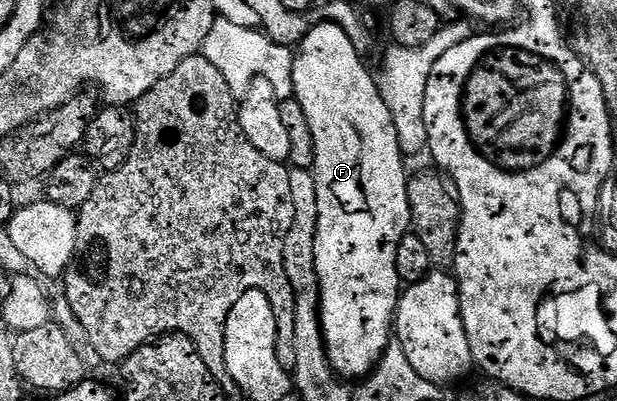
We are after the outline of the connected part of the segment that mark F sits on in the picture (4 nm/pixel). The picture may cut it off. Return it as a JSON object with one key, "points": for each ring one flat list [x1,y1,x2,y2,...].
{"points":[[324,20,320,25,313,26,304,36,304,40,298,43,294,56,294,67,292,68,294,97,297,98,300,108,304,108,304,116,308,116,308,128,312,128,312,140,316,144,316,160,312,167,312,173,316,184,316,200,318,201,318,231,316,232,314,251,316,252,318,295,322,297,320,307,322,339,326,342,326,356,335,374,343,379,354,378,353,380,365,378,378,365,379,360,382,359,382,353,390,347,400,297,400,283,396,272,396,248,402,237,411,229,408,188,406,187,408,173,406,174,406,166,402,163,404,155,400,148,400,140,396,136,396,124,392,120,392,112,388,112,388,104,384,104,375,75,373,73,370,75,369,68,362,62,365,62,363,55,358,54,352,40,348,40,348,32,344,32,344,28,340,28,335,22]]}

